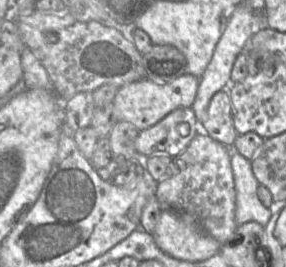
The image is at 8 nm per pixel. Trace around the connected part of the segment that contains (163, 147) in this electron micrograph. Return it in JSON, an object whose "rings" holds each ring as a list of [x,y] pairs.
{"rings":[[[192,107],[178,108],[155,125],[139,131],[136,151],[142,158],[167,154],[171,158],[182,153],[201,131]]]}

